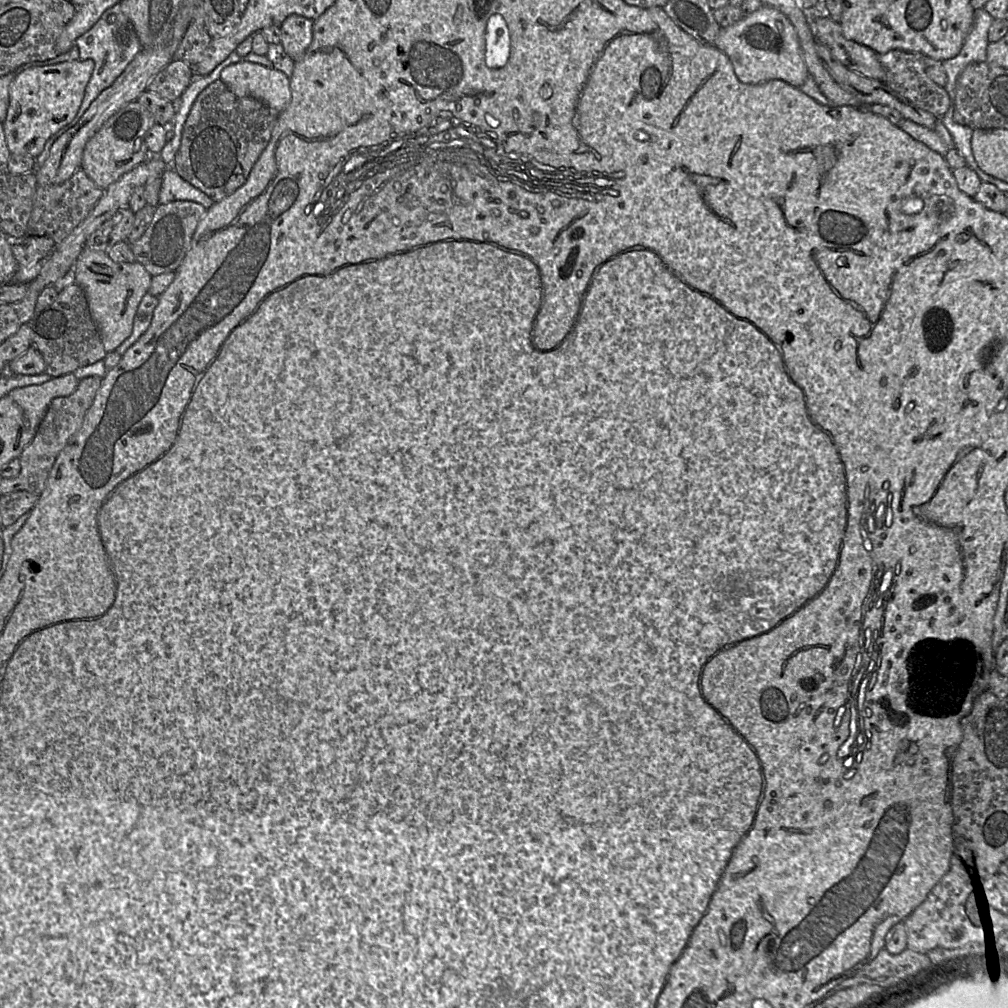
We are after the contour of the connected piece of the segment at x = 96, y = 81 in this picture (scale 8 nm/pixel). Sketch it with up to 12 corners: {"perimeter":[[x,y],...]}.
{"perimeter":[[119,4],[76,39],[95,66],[77,115],[142,51]]}

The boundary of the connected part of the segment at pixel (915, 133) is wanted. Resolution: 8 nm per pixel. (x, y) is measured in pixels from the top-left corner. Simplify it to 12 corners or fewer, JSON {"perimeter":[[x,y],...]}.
{"perimeter":[[906,119],[896,125],[915,140],[945,155],[954,148],[939,119],[933,129]]}

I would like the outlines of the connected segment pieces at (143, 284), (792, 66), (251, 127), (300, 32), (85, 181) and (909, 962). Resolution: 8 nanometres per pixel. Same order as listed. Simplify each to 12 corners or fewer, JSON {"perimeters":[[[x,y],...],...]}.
{"perimeters":[[[84,247],[75,263],[105,351],[133,330],[152,275]],[[762,5],[714,45],[744,84],[809,76],[793,25]],[[221,79],[170,166],[217,202],[245,183],[280,113]],[[292,14],[281,45],[296,62],[313,38],[314,20]],[[82,168],[38,186],[27,234],[61,243],[104,190]],[[906,948],[882,949],[872,961],[830,989],[890,986],[931,961]]]}

